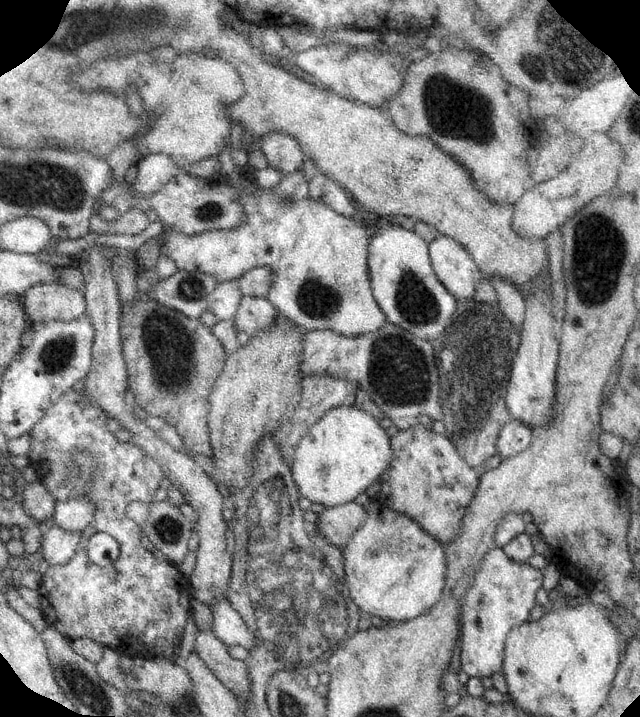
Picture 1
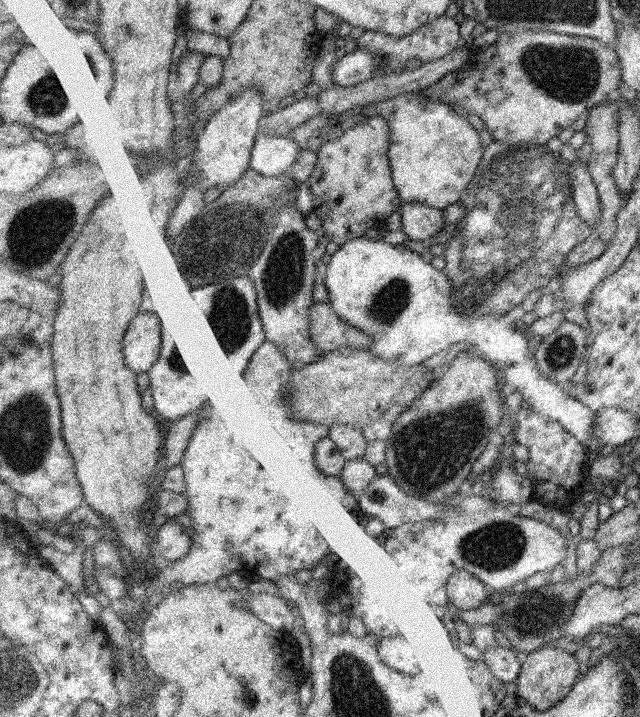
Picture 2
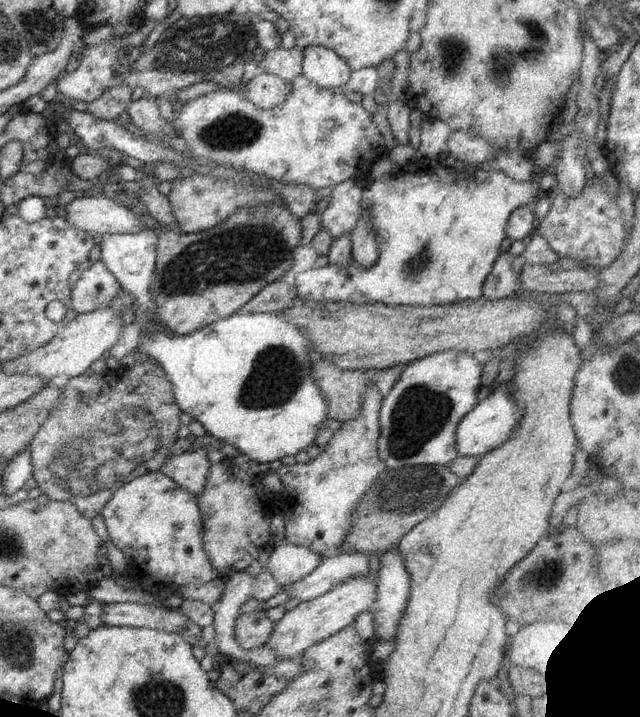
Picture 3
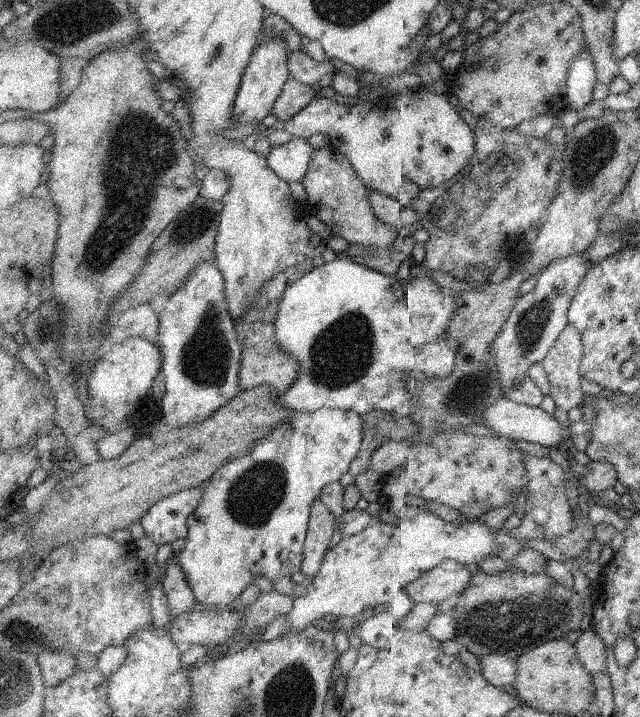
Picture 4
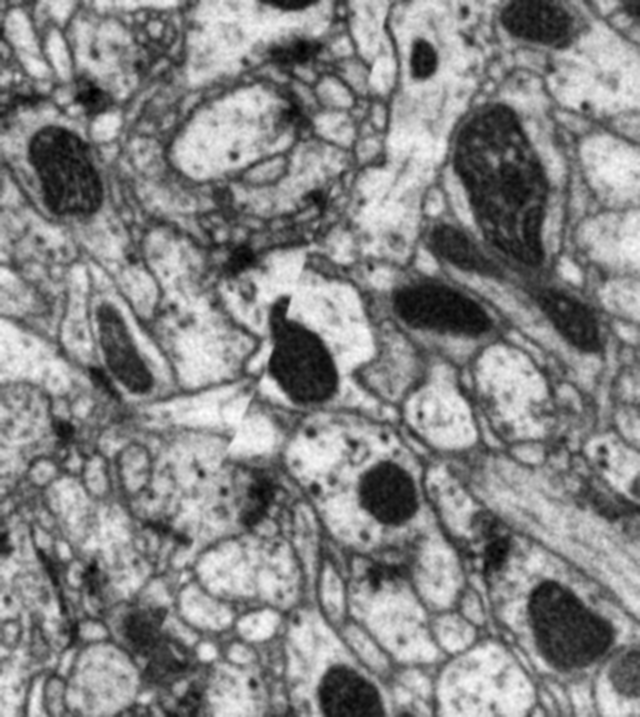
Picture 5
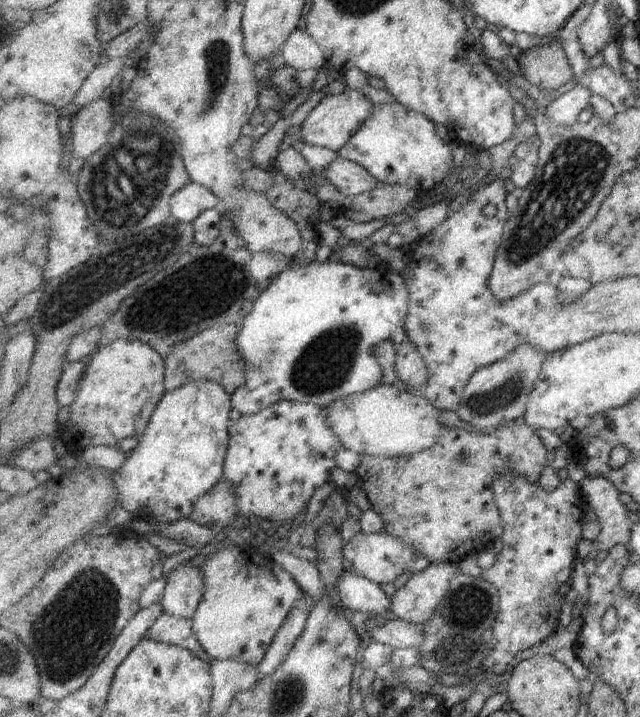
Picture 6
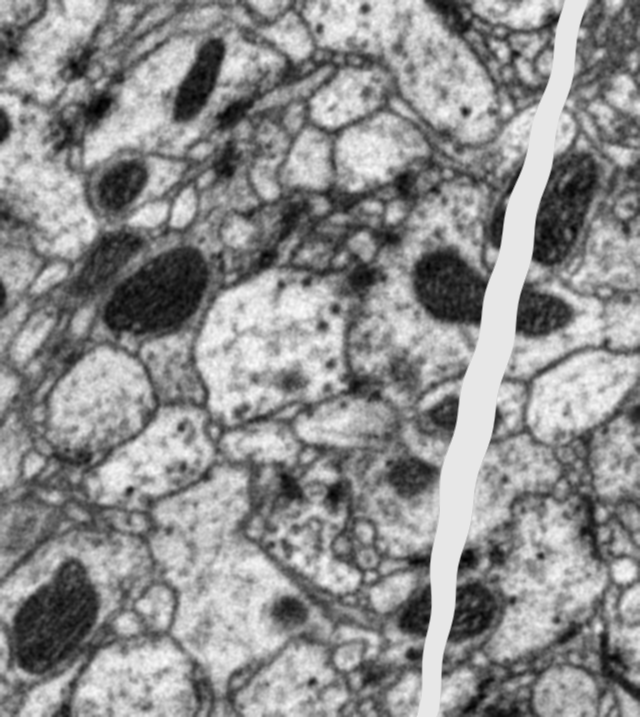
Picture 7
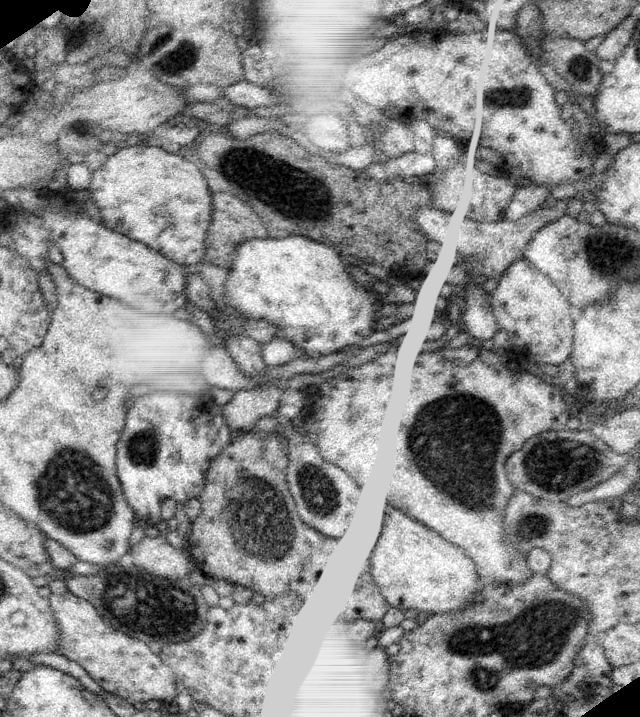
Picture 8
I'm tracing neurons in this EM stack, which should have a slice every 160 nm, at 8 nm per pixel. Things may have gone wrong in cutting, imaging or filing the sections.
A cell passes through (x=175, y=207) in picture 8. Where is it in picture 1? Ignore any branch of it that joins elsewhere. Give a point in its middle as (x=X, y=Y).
(x=452, y=268)

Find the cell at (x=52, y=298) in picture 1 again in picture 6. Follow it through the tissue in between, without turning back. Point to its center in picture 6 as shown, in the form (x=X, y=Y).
(x=418, y=600)

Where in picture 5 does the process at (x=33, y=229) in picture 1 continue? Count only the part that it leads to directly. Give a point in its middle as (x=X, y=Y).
(x=253, y=629)

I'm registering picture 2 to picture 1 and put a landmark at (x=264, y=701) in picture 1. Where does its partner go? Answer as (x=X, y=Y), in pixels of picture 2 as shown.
(x=621, y=165)

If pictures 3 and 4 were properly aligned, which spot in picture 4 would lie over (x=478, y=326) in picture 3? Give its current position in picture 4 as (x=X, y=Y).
(x=183, y=455)

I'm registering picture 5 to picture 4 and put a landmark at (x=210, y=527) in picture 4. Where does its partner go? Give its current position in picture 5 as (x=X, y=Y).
(x=432, y=523)

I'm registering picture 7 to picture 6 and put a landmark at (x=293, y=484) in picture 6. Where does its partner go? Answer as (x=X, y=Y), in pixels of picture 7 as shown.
(x=280, y=491)

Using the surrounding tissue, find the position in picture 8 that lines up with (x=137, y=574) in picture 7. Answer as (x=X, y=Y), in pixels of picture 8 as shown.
(x=26, y=339)

